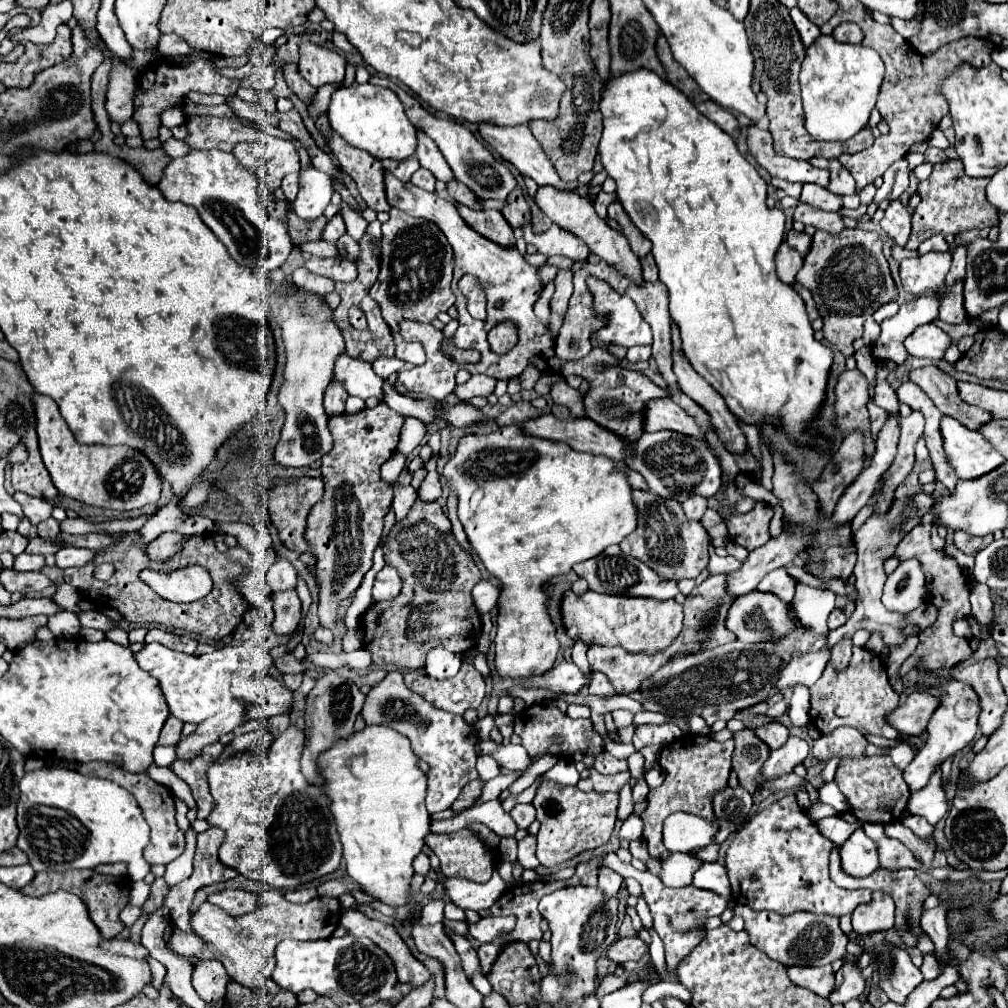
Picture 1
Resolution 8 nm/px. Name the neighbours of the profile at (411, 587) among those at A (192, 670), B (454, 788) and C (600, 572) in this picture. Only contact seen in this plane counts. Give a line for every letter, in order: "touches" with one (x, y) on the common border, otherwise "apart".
A: apart
B: touches (397, 668)
C: apart

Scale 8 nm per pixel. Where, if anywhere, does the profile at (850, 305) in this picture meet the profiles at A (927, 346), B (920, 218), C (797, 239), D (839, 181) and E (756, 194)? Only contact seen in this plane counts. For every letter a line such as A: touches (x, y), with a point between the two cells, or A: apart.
A: apart
B: apart
C: touches (809, 246)
D: apart
E: touches (829, 345)

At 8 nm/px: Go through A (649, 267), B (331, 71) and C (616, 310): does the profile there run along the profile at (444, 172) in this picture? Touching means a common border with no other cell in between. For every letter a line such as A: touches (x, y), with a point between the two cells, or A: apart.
A: apart
B: apart
C: apart

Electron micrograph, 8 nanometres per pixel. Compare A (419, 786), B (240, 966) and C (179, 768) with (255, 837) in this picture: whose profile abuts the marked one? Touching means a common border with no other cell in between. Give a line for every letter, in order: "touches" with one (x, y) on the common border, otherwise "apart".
A: touches (334, 819)
B: touches (277, 888)
C: touches (209, 790)

